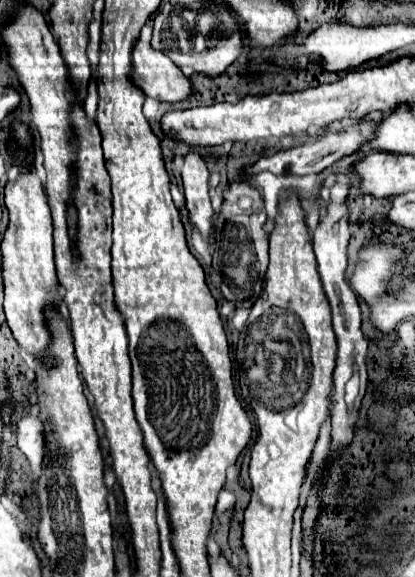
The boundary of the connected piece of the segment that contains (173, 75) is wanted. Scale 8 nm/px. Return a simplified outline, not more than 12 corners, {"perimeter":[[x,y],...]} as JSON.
{"perimeter":[[138,41],[132,79],[146,97],[174,103],[192,81],[164,53]]}

